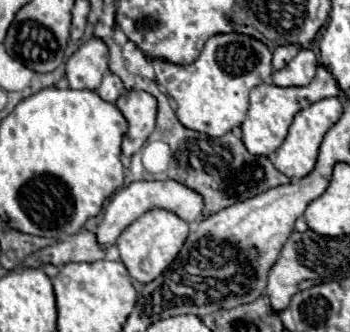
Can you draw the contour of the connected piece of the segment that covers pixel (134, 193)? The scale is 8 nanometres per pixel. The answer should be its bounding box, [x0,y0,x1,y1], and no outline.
[95,180,203,248]

